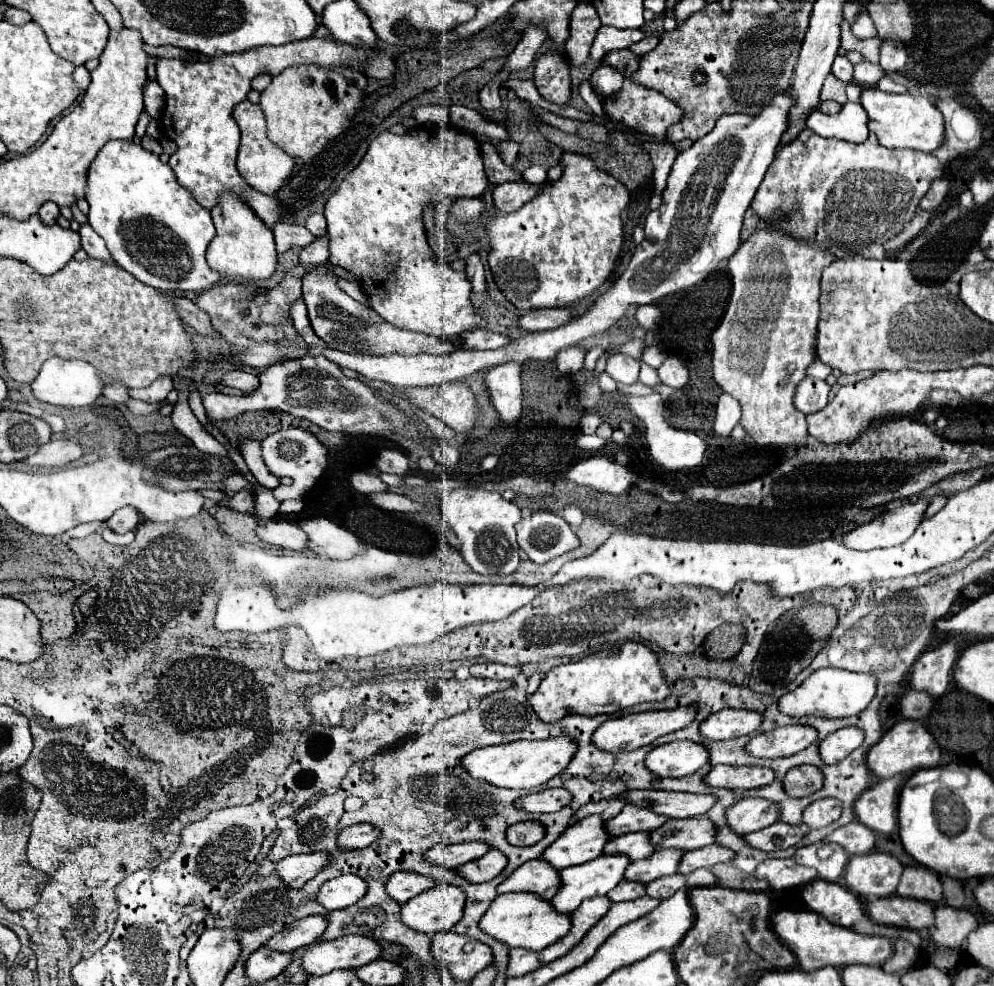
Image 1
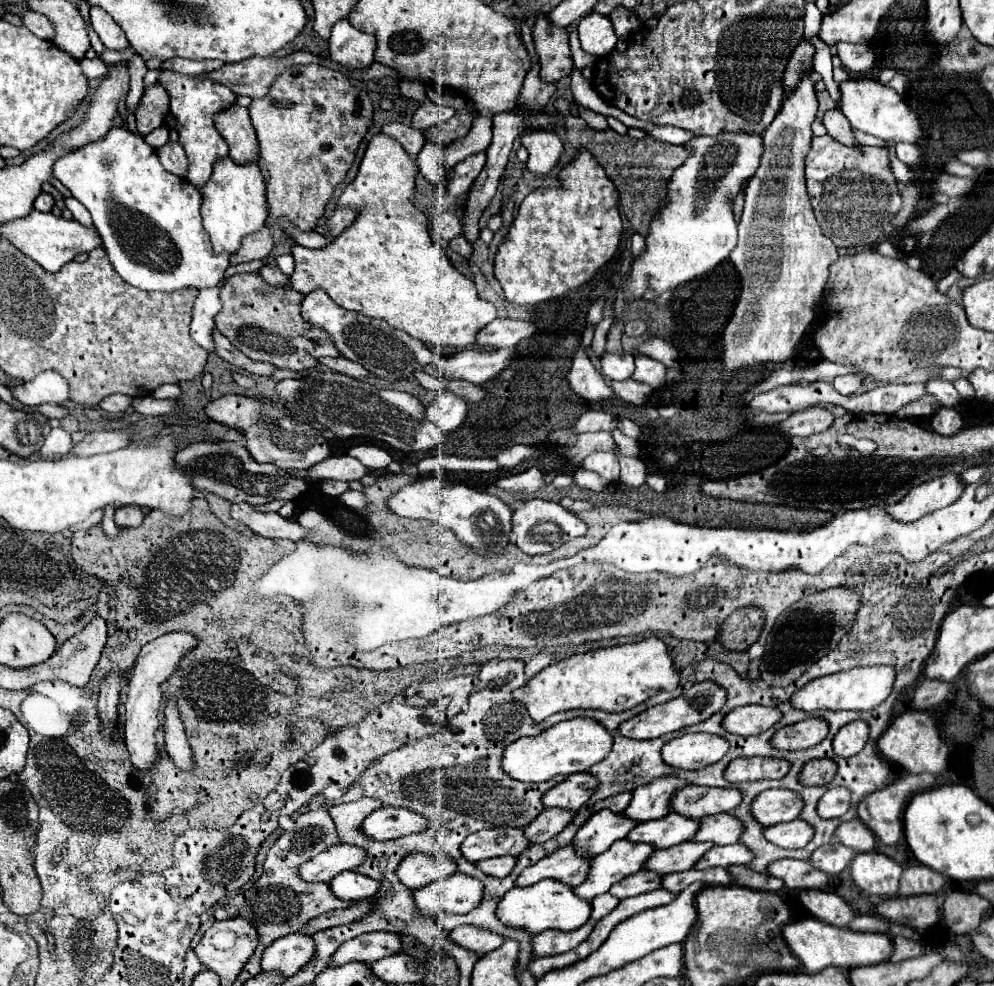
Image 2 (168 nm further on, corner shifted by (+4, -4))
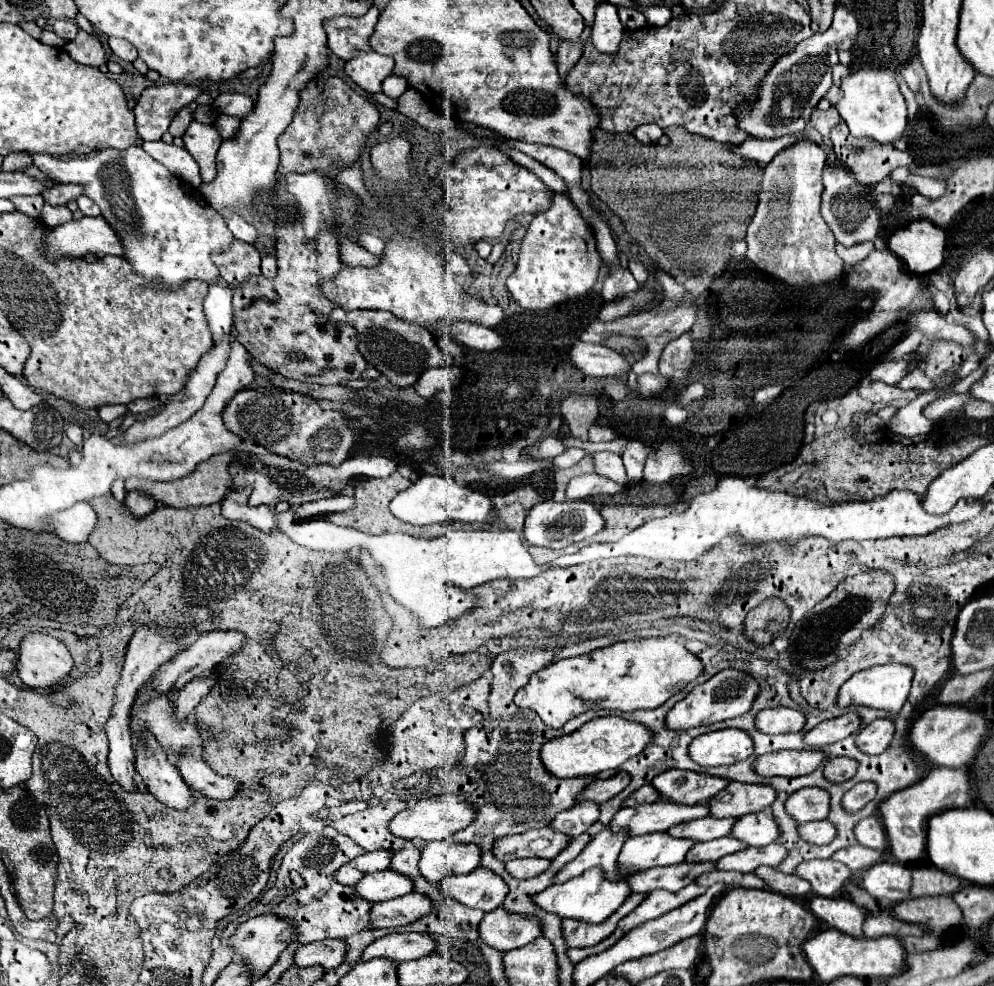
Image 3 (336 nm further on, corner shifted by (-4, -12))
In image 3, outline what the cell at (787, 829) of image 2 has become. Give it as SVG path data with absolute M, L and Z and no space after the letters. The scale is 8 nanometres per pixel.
M818 820L818 822L800 824L800 830L798 832L800 832L800 836L806 842L812 842L812 844L828 844L836 836L836 826L830 820Z

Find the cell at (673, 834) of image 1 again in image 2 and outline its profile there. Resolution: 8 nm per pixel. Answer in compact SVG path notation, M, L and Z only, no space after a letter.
M730 814L706 816L700 820L700 828L696 832L694 842L712 842L712 844L736 844L742 834L742 824Z

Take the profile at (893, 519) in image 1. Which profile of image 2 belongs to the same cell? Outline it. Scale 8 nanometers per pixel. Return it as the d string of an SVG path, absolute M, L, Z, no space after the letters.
M958 476L936 478L932 482L924 482L912 488L898 504L888 506L886 512L894 520L908 524L910 520L918 520L920 516L926 516L934 510L952 504L962 494L962 490L964 486L958 482Z

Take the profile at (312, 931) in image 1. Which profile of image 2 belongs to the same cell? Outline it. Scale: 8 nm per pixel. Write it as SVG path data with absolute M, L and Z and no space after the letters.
M362 900L362 902L358 902L358 904L354 904L352 908L346 908L346 910L332 910L332 912L320 914L320 916L308 920L308 924L300 930L300 934L312 936L320 930L328 930L328 928L334 928L334 926L340 926L340 924L360 920L370 908L372 908L372 904L368 900Z

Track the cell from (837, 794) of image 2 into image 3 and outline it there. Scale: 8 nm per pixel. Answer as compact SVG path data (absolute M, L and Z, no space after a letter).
M860 782L860 784L856 784L852 790L848 790L844 794L842 806L848 812L856 812L856 810L862 810L874 796L876 796L876 784L872 784L872 782Z

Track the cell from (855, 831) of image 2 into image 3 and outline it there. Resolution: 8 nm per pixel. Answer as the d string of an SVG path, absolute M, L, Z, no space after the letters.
M872 814L864 820L860 820L854 828L856 832L856 840L868 848L876 848L876 850L884 850L886 848L886 832L884 826L878 818L878 814Z

